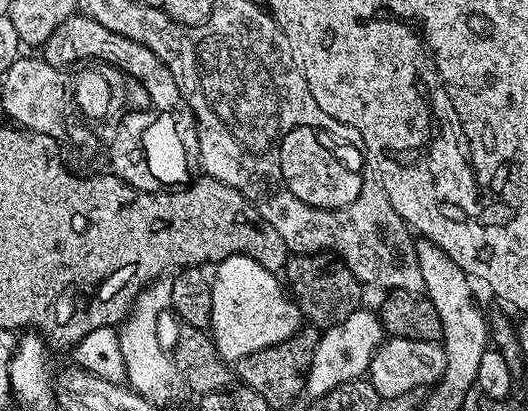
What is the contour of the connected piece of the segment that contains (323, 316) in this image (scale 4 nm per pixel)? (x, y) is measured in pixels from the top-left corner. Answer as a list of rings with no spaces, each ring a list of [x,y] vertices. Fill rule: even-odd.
[[[329,251],[289,255],[282,276],[287,291],[300,307],[303,319],[320,330],[332,328],[350,318],[350,314],[361,307],[360,279],[348,269],[344,260]]]

